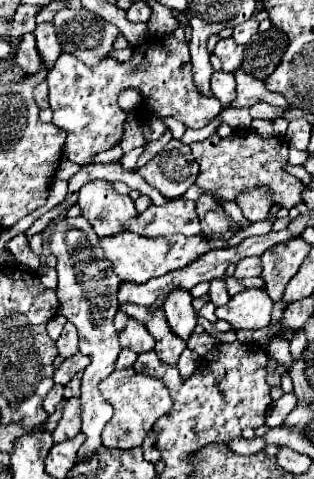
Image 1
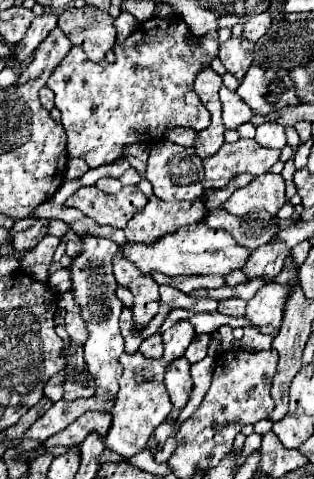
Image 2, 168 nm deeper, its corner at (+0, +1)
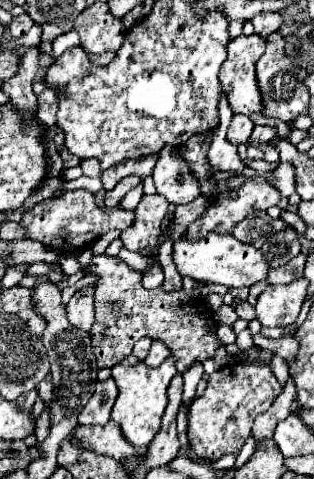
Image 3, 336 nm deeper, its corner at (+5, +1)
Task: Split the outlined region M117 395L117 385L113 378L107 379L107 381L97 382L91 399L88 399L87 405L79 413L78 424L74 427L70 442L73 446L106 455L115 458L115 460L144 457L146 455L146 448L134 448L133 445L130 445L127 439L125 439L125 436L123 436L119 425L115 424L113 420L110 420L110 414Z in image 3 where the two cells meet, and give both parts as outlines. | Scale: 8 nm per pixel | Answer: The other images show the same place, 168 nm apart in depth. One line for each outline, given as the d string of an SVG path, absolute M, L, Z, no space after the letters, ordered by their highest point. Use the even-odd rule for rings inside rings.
M113 378L97 382L91 399L78 416L78 424L104 425L110 420L112 407L118 395L117 385Z
M109 420L104 425L77 424L70 442L73 446L106 455L115 460L128 460L146 455L146 448L134 448L128 443L119 425L113 420Z

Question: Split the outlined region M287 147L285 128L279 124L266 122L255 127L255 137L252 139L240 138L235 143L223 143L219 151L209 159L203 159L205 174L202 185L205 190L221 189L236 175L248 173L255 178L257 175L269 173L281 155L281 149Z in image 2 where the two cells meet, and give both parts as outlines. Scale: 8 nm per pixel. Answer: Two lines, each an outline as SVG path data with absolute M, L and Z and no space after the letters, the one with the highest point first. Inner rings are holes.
M266 122L255 127L255 137L253 139L262 147L280 150L287 147L285 128L272 122Z
M240 138L235 143L223 143L219 151L209 159L203 159L205 174L202 185L205 190L221 189L236 175L269 173L281 155L280 149L262 147L256 140Z

